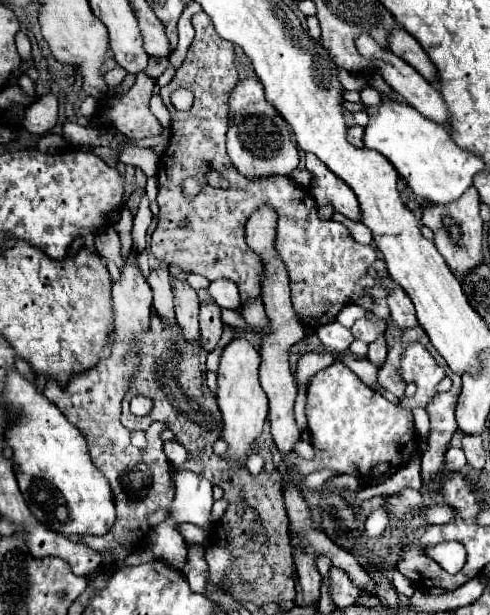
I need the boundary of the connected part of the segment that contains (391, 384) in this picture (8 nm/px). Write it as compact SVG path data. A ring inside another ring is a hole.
M388 320L388 326L390 326L390 330L392 330L394 342L392 342L390 348L388 348L386 364L378 370L378 384L380 384L382 388L386 388L388 392L392 392L394 396L400 398L400 396L404 394L404 388L406 388L406 382L400 378L400 358L402 358L402 350L404 350L404 346L406 346L406 342L412 340L412 342L424 344L424 348L428 348L428 350L434 354L434 358L438 360L438 364L442 364L444 360L440 360L440 356L436 354L436 350L430 348L430 340L428 340L426 332L424 332L420 326L410 328L410 330L398 330L392 320Z

